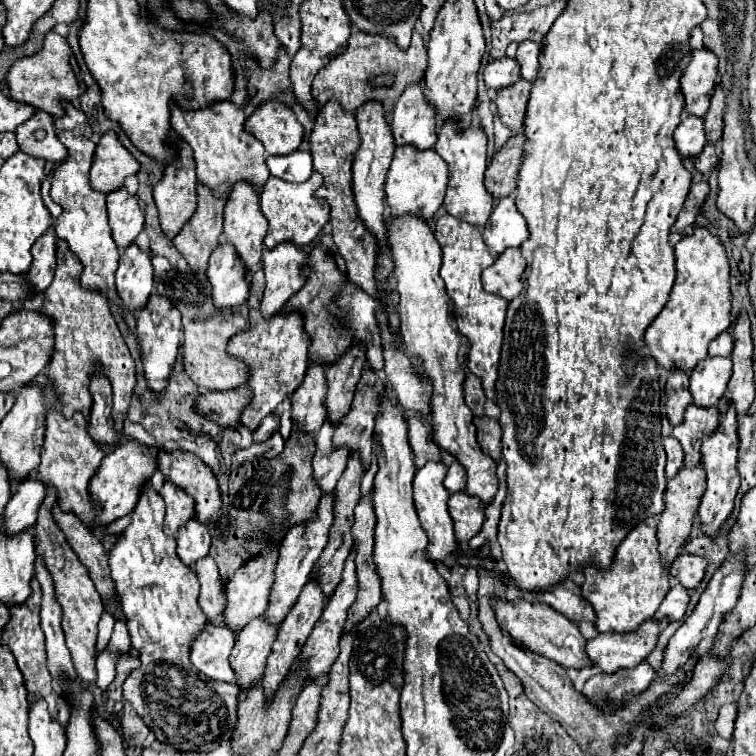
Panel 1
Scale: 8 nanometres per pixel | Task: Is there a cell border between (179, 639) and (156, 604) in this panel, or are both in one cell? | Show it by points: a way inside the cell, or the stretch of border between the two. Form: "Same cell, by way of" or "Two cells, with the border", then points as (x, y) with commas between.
Same cell, by way of (168, 622)

